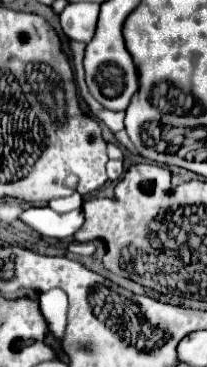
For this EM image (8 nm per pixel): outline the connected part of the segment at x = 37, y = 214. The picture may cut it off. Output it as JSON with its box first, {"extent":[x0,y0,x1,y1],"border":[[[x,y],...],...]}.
{"extent":[21,207,85,239],"border":[[[29,207],[23,211],[21,221],[25,221],[43,237],[65,239],[75,235],[77,229],[81,229],[85,217],[81,209],[73,209],[69,213],[57,213],[49,207]]]}

